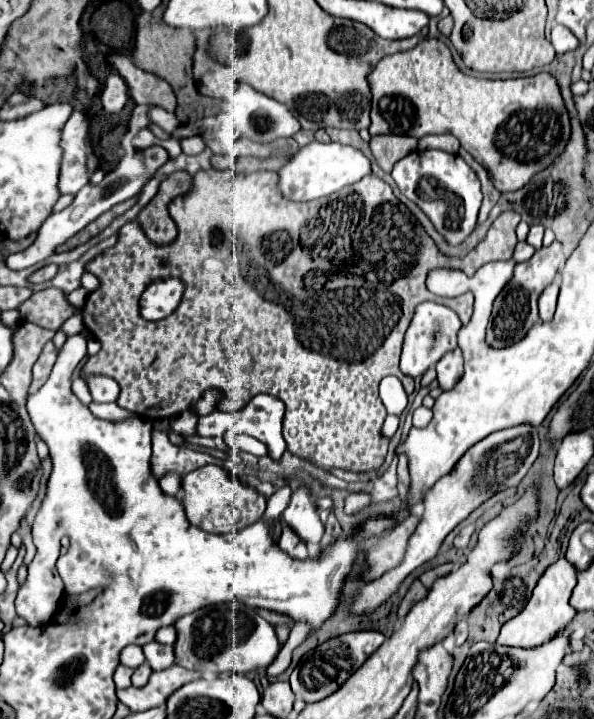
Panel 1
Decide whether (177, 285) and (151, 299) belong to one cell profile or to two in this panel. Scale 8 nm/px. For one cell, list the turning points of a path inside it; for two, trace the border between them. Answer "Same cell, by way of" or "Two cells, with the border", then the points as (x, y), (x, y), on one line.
Same cell, by way of (164, 291)

